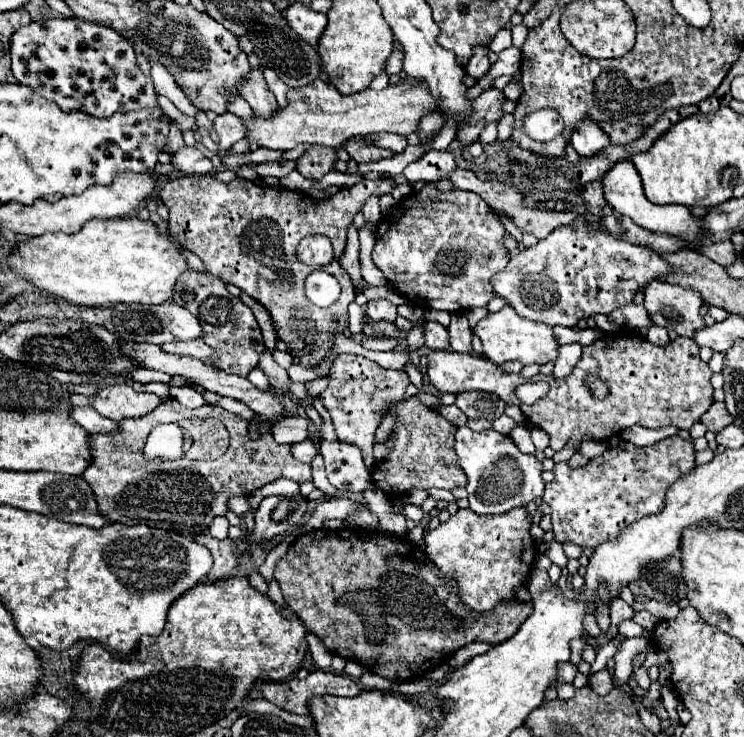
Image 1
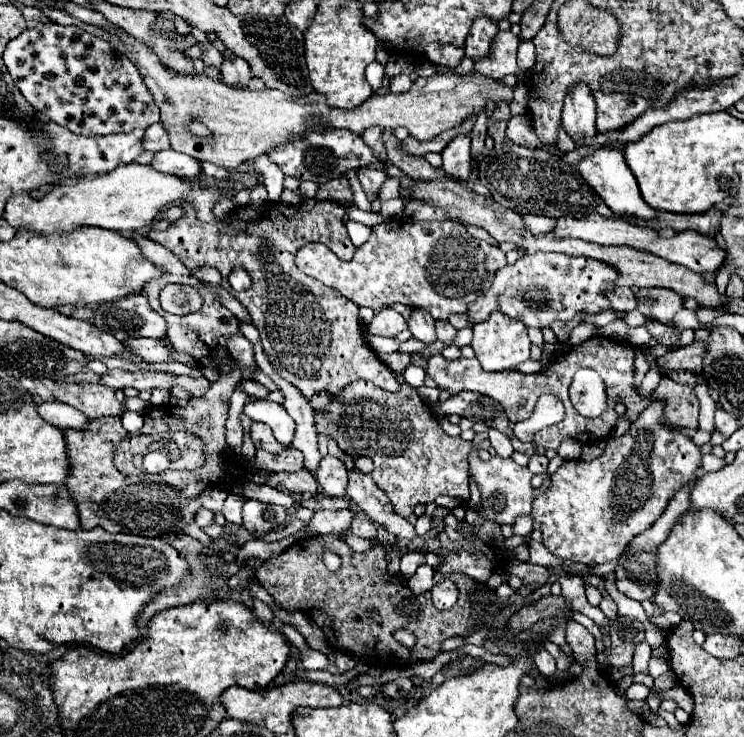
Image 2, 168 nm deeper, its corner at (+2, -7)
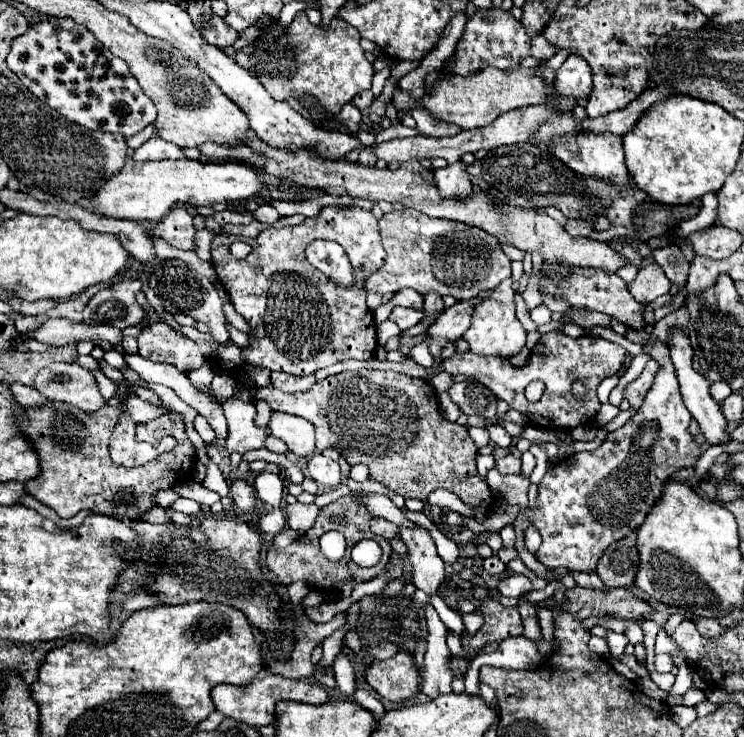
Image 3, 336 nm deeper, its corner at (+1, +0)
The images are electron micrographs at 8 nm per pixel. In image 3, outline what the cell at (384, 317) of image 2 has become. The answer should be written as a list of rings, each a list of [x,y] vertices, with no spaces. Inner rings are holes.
[[[393,308],[393,312],[391,312],[391,320],[401,328],[401,330],[409,330],[409,328],[413,328],[415,324],[419,324],[421,322],[421,318],[423,318],[423,308],[421,310],[415,310],[415,308]]]

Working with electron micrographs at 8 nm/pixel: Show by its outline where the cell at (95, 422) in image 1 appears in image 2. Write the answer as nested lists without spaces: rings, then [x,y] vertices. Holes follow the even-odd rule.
[[[52,401],[52,403],[40,403],[38,405],[40,417],[44,417],[48,423],[60,427],[60,429],[86,429],[88,427],[88,417],[80,413],[78,409],[72,409],[66,403]]]

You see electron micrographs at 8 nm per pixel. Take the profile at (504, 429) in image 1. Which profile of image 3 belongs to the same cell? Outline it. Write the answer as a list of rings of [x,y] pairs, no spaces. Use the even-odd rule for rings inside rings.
[[[493,424],[493,426],[489,428],[489,434],[491,434],[491,440],[493,440],[497,446],[501,446],[501,448],[509,448],[509,446],[511,446],[511,434],[509,434],[503,426]]]

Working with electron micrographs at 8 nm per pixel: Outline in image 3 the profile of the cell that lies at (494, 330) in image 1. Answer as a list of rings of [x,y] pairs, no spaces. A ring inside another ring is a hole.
[[[507,278],[505,282],[501,282],[501,286],[497,286],[493,290],[493,294],[487,300],[479,302],[473,308],[471,326],[463,334],[463,338],[469,342],[471,352],[481,354],[481,356],[501,356],[501,358],[509,358],[509,356],[519,354],[519,350],[525,346],[527,334],[525,334],[521,322],[515,316],[515,302],[513,302],[515,292],[513,292],[511,284],[513,284],[513,278]]]

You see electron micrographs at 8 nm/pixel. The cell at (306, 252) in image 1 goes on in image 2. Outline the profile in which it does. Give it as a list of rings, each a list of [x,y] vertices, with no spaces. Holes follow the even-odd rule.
[[[388,219],[376,227],[372,227],[370,239],[356,249],[350,261],[338,259],[326,245],[322,243],[308,243],[298,249],[296,253],[296,267],[322,281],[324,285],[340,291],[344,297],[354,301],[360,307],[370,307],[380,311],[382,307],[404,303],[412,309],[428,311],[436,321],[448,321],[454,313],[466,313],[468,305],[476,301],[484,289],[492,283],[492,277],[498,269],[506,265],[506,255],[486,241],[474,239],[466,233],[464,225],[456,221],[406,221],[406,219]]]

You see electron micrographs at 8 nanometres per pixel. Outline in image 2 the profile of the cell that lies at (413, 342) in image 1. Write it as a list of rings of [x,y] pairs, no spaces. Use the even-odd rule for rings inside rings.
[[[375,352],[375,354],[382,362],[386,363],[392,371],[396,371],[398,375],[404,375],[406,367],[410,365],[410,354],[408,353],[394,352],[391,354],[384,354]]]

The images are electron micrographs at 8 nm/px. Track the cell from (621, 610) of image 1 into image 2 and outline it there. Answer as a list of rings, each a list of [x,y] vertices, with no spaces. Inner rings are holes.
[[[608,595],[602,599],[600,609],[602,609],[602,613],[604,613],[604,615],[606,615],[610,621],[614,621],[614,619],[618,617],[618,607],[616,607],[614,599],[612,599],[612,597],[608,597]]]

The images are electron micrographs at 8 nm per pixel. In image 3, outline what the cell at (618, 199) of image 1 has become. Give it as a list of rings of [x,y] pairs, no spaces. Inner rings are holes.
[[[579,132],[579,134],[565,134],[555,138],[549,146],[549,152],[553,158],[561,160],[567,168],[571,168],[577,174],[585,176],[597,176],[597,178],[609,178],[611,182],[629,182],[629,172],[625,166],[623,158],[623,146],[621,138],[615,134],[589,134],[589,132]]]

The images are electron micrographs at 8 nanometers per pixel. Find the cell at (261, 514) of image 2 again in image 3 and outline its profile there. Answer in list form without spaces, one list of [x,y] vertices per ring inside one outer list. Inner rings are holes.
[[[233,480],[229,486],[229,496],[233,498],[235,506],[243,512],[251,510],[255,506],[255,492],[247,480]]]

